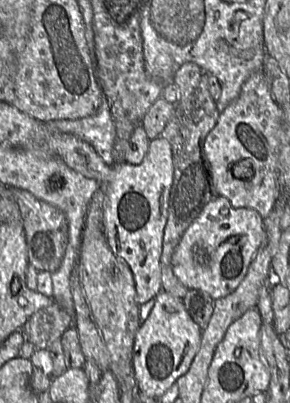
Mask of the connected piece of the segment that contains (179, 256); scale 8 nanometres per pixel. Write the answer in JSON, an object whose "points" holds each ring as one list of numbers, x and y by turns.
{"points":[[218,196,213,199,186,229,175,248,171,257,171,267,174,275,186,288,203,291,214,300,229,295,245,277,248,267,262,243,263,221,263,217,255,210,235,208,225,197]]}

